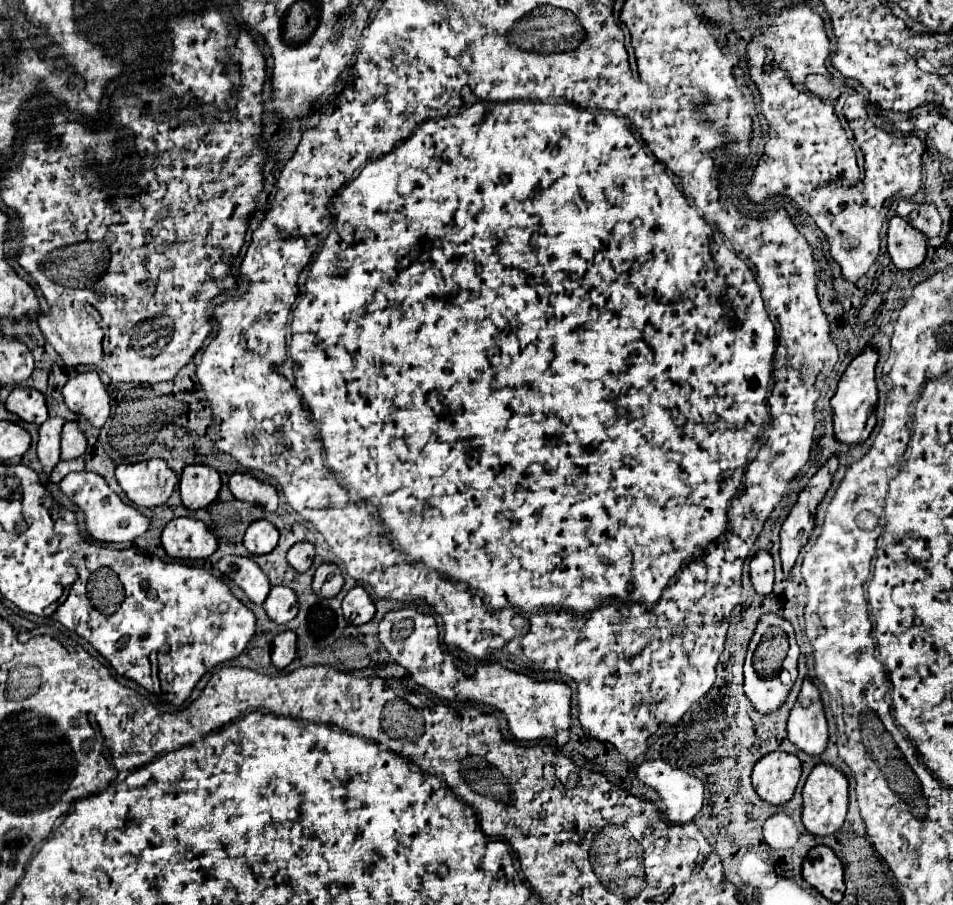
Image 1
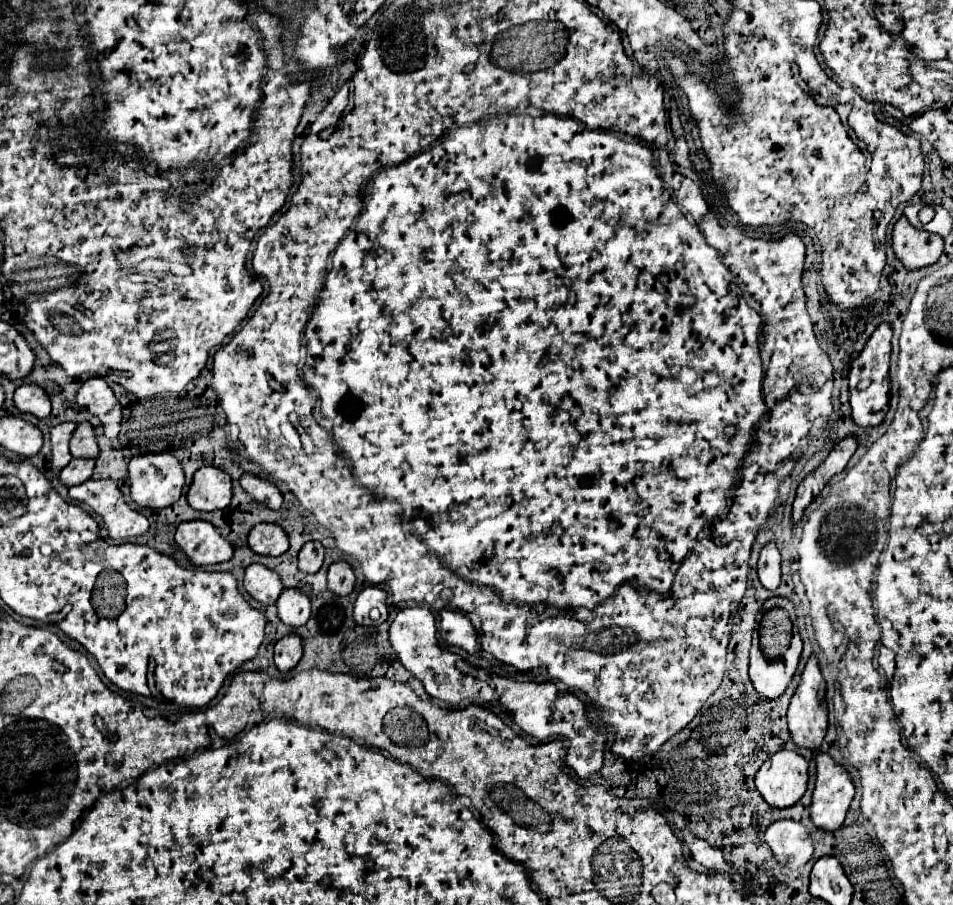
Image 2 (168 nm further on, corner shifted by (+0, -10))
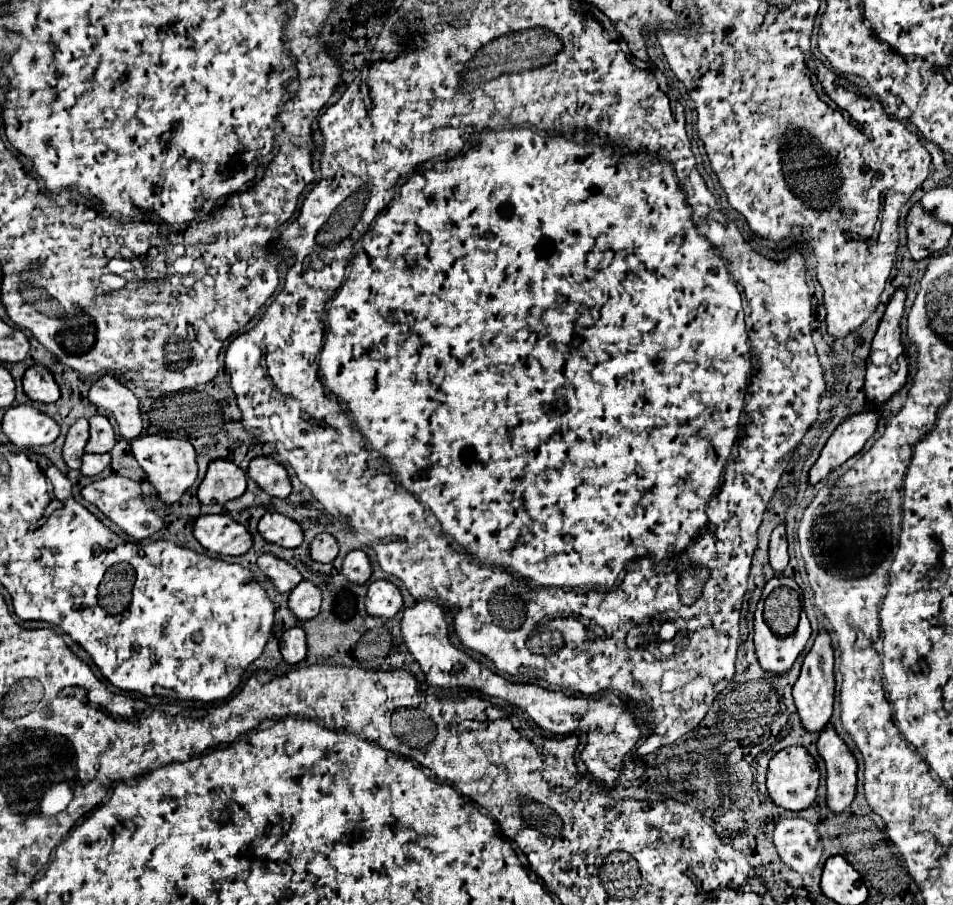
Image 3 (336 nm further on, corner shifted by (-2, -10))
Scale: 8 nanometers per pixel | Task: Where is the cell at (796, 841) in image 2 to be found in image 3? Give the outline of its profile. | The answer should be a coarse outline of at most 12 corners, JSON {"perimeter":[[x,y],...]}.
{"perimeter":[[780,819],[774,845],[796,873],[822,857],[818,829],[806,819]]}

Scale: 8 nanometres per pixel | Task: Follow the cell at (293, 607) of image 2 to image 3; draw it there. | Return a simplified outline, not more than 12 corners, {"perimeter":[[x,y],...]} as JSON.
{"perimeter":[[310,581],[290,591],[290,611],[300,621],[320,613],[322,593]]}

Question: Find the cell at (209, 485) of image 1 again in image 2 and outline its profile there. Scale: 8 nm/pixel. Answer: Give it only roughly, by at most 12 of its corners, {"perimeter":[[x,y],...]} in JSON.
{"perimeter":[[218,467],[194,473],[186,499],[196,511],[224,509],[232,479]]}

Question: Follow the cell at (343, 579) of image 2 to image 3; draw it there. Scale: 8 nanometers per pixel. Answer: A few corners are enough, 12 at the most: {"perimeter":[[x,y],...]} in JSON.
{"perimeter":[[364,551],[346,555],[342,573],[362,585],[372,575],[372,563]]}

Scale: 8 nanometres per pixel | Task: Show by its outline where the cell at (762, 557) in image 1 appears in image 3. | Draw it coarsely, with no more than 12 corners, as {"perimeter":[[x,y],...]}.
{"perimeter":[[786,525],[770,537],[770,565],[776,573],[788,565]]}

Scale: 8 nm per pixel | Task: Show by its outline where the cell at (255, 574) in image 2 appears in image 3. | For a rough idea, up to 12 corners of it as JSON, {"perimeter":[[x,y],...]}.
{"perimeter":[[272,553],[258,565],[282,593],[302,581],[300,571]]}

